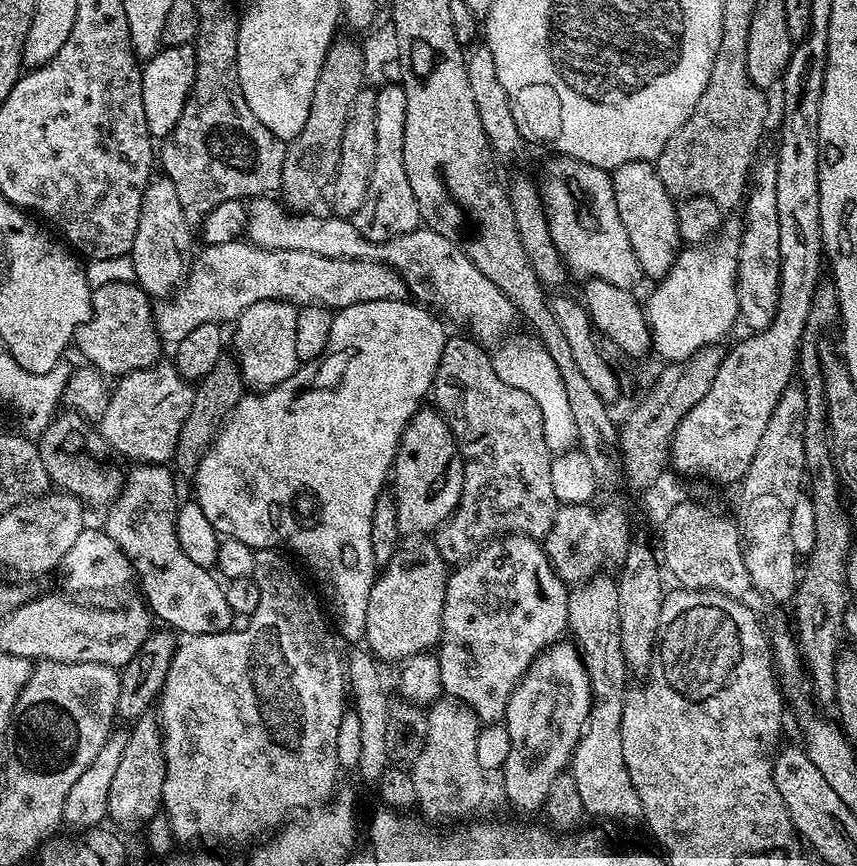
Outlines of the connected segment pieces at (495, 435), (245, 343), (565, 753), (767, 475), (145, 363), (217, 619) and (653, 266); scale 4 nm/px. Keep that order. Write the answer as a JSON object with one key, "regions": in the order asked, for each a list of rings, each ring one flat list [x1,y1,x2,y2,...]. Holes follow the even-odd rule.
{"regions":[[[449,335,438,362,436,378,432,381,432,392,436,396,435,407,447,420,464,456,462,498,458,502,456,513,434,533,436,549,449,566,459,566,464,561,471,560,481,546,497,538,513,534,533,538,547,537,550,526,554,526,558,507,554,485,550,483,550,466,554,454,546,446,542,410,538,410,538,402,534,402,526,390,517,390,502,382,502,378,498,378,498,370,494,370,492,357,485,345,471,335,463,335]],[[263,300,254,302,235,321,236,352,245,385,252,390,263,390,286,382,296,373,302,361,294,347,294,330,298,308,291,300]],[[557,642,541,652,518,682,504,711,503,723,508,724,508,757,504,760,504,796,520,812,538,813,545,807,554,778,569,767,572,751,584,733,588,711,592,705,590,678,575,643]],[[799,383,789,384,788,389,778,398,778,406,774,406,774,414,770,414,770,422,766,422,766,430,762,433,762,442,758,442,758,450,750,462,750,470,746,470,744,479,739,481,740,501,736,504,734,521,740,533,740,544,746,570,752,579,752,588,768,600,776,604,788,604,796,595,798,583,798,557,794,550,794,541,790,539,790,513,794,511,794,502,802,494,800,483,806,480,804,463,804,419,806,418,806,394]],[[110,282,107,286,98,286,92,290,92,316,76,332,74,348,85,356,87,363,97,372,108,378,119,378,150,368,161,359,162,341,156,332,154,304,148,293,143,292,135,282]],[[142,463,133,468,136,469,127,473,119,496,106,509,108,517,102,523,102,531,118,542,122,554,132,563,135,579,144,587,143,599,153,617,164,623,161,625,188,636,229,631,234,617,230,606,226,606,224,584,209,569,190,562,182,546,178,546,178,499,173,469]],[[646,160,626,162,611,169,610,175,622,226,626,226,626,234,630,234,630,246,634,246,634,258,638,258,641,273,645,277,664,276,682,250,680,223,676,217,677,201,662,184,655,163],[667,244,668,248,664,248]]]}

